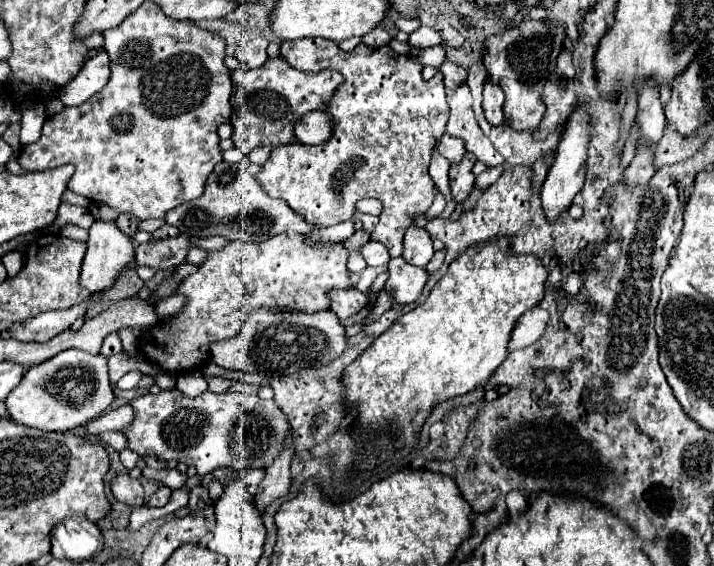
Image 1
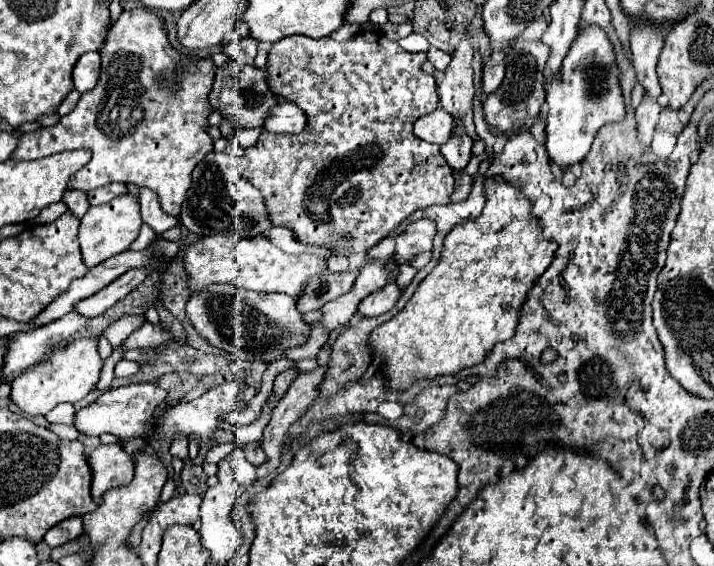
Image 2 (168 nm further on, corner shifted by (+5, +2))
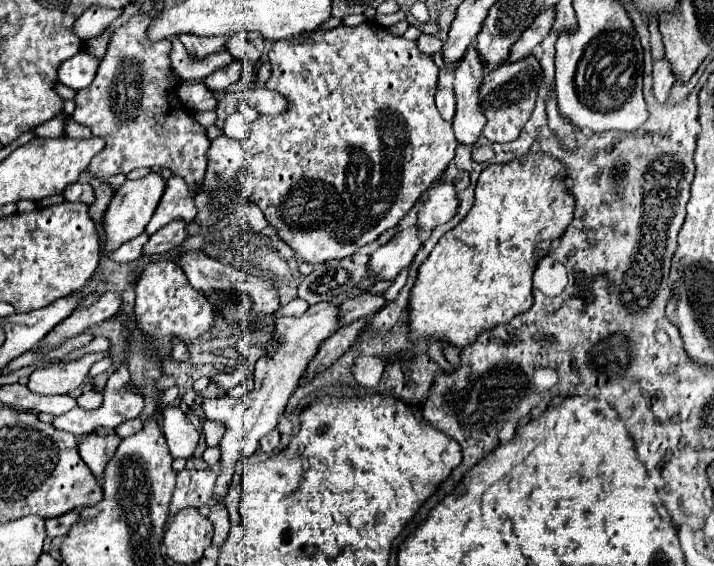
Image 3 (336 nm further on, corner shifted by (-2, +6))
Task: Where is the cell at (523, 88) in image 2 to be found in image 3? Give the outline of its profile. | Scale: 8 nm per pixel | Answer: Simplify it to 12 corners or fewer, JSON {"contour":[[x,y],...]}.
{"contour":[[533,56],[485,74],[487,140],[513,142],[535,108]]}

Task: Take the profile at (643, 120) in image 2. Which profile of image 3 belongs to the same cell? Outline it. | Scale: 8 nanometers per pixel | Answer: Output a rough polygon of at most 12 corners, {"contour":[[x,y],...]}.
{"contour":[[667,58],[653,64],[653,92],[659,102],[675,82]]}

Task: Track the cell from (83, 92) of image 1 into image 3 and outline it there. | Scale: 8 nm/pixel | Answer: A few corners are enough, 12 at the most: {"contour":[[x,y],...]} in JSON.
{"contour":[[81,50],[59,66],[59,82],[81,90],[93,82],[99,60]]}

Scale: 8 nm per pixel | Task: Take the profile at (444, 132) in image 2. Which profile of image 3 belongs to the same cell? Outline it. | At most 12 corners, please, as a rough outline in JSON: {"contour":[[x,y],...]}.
{"contour":[[439,88],[435,104],[445,120],[455,114],[453,88]]}

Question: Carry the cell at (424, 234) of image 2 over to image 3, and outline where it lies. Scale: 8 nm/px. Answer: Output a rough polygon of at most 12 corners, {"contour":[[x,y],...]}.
{"contour":[[451,180],[427,190],[417,226],[433,230],[455,216],[459,198]]}

